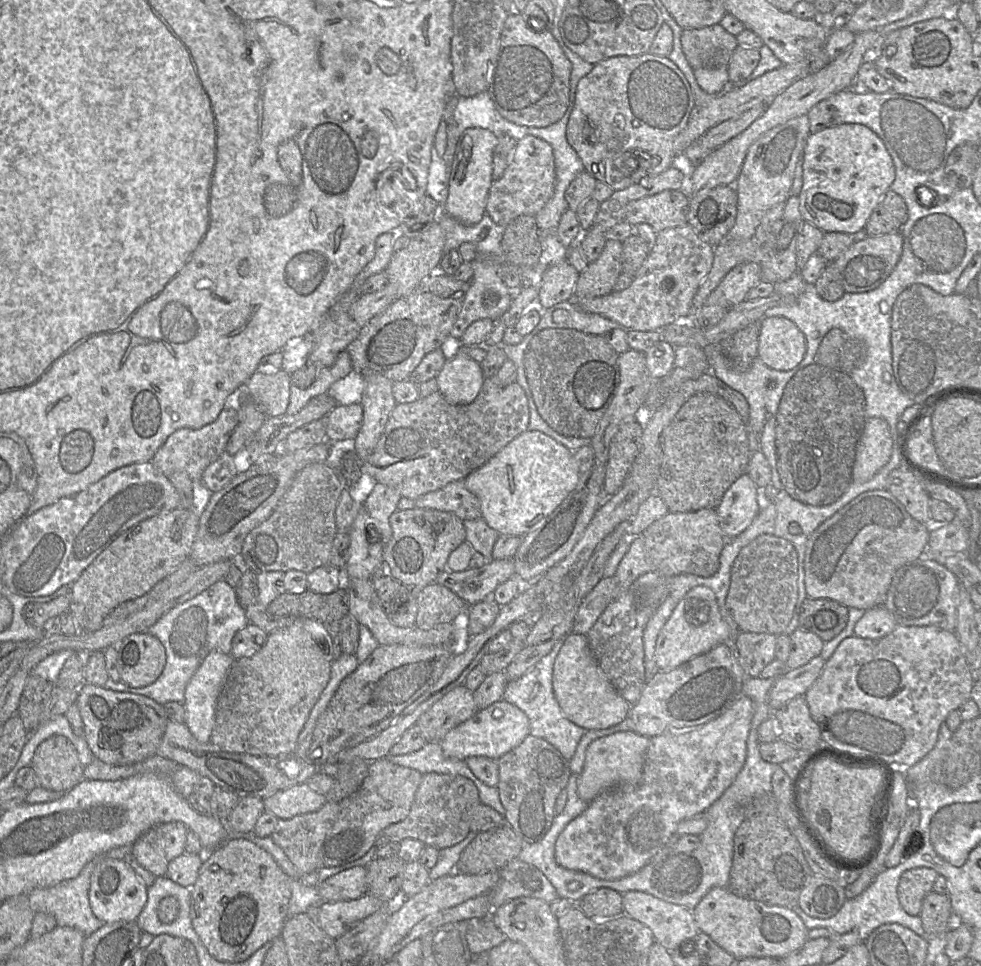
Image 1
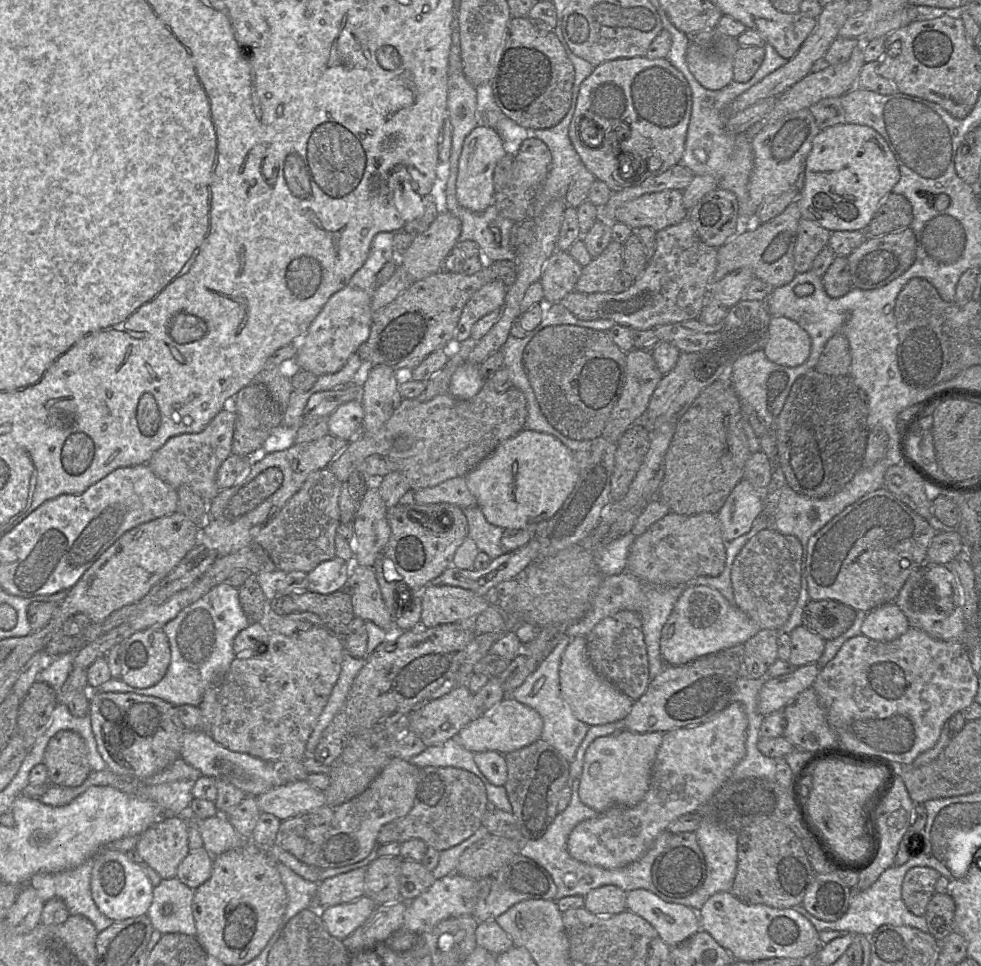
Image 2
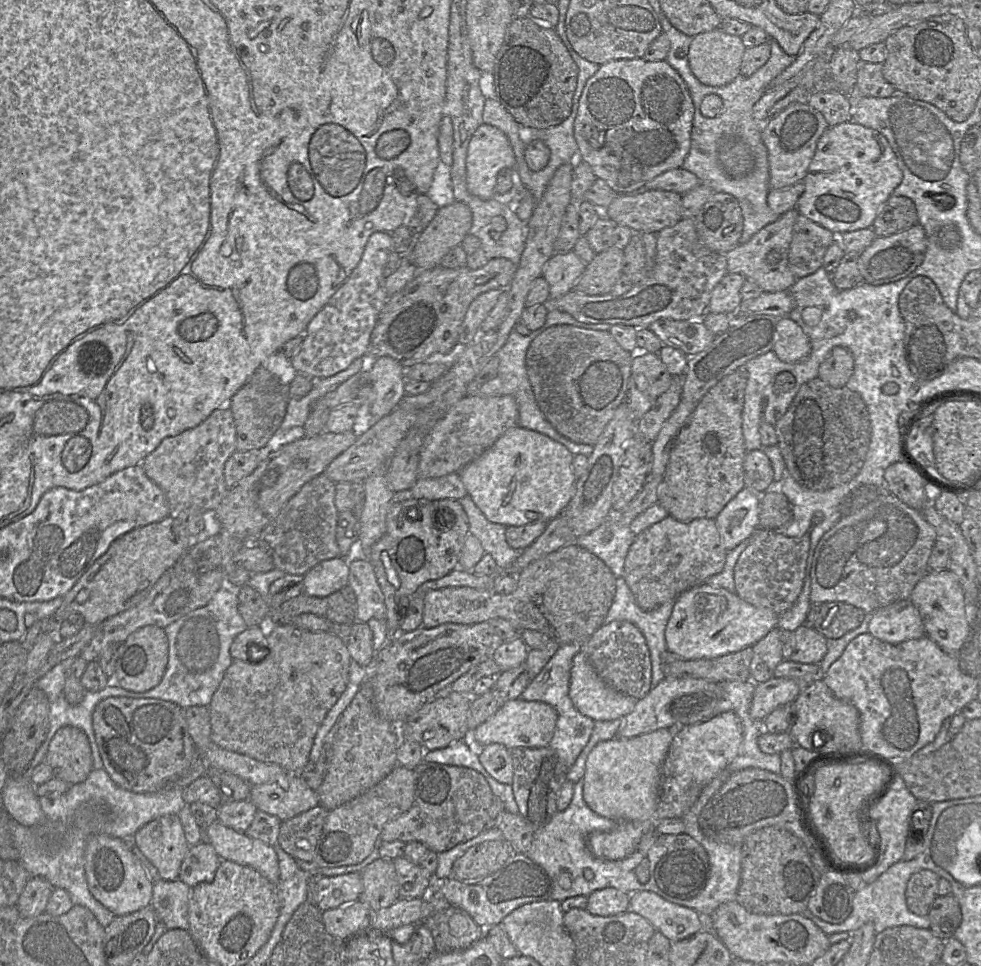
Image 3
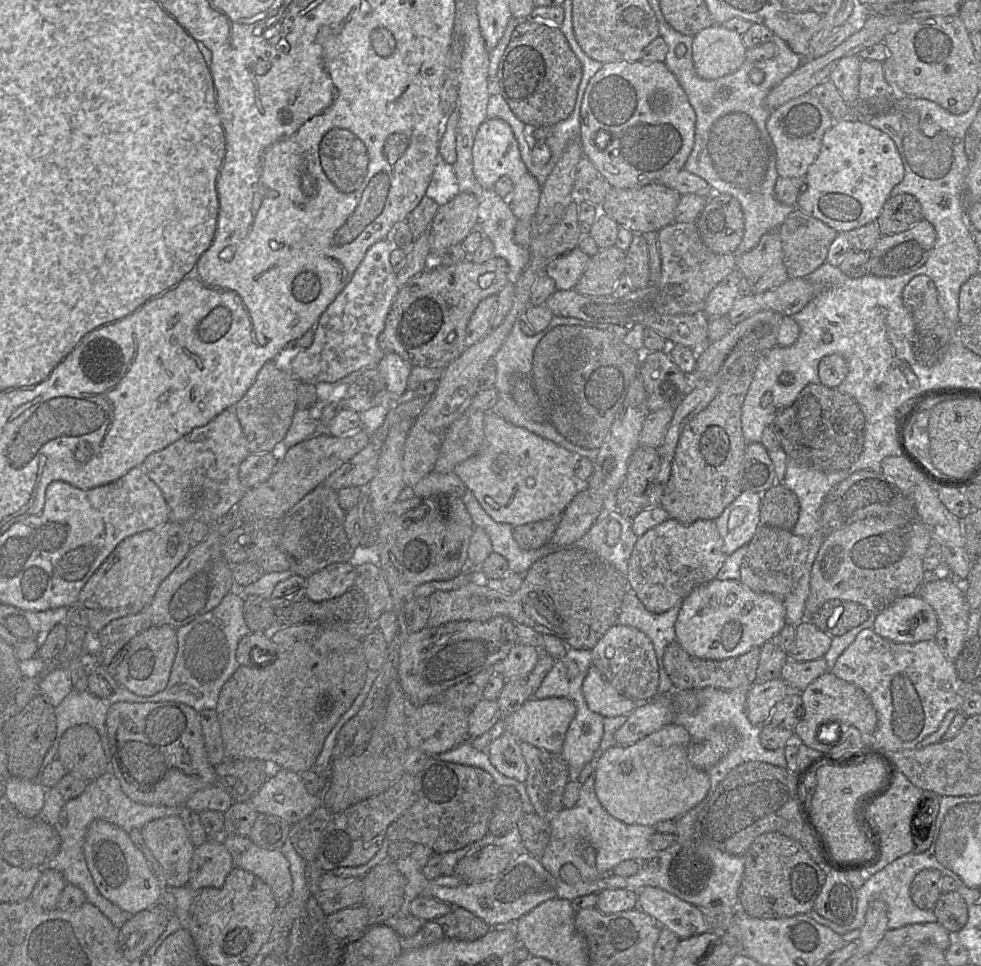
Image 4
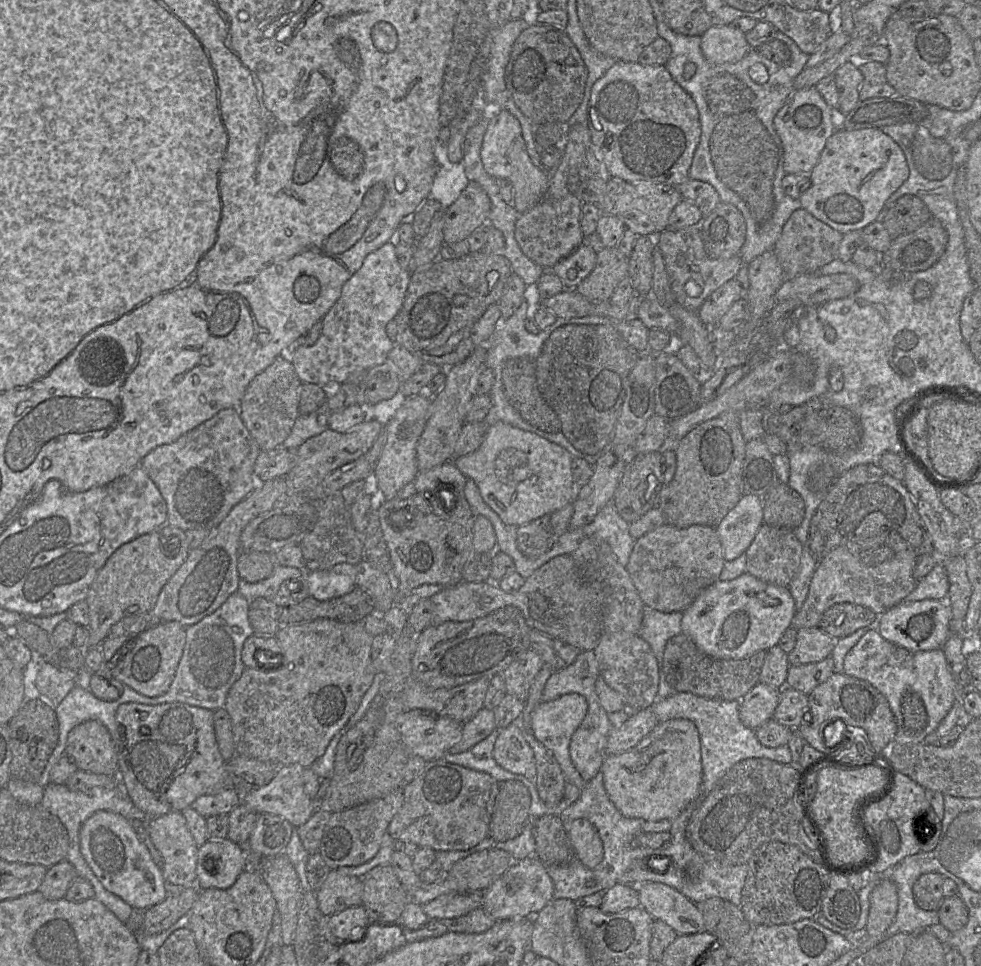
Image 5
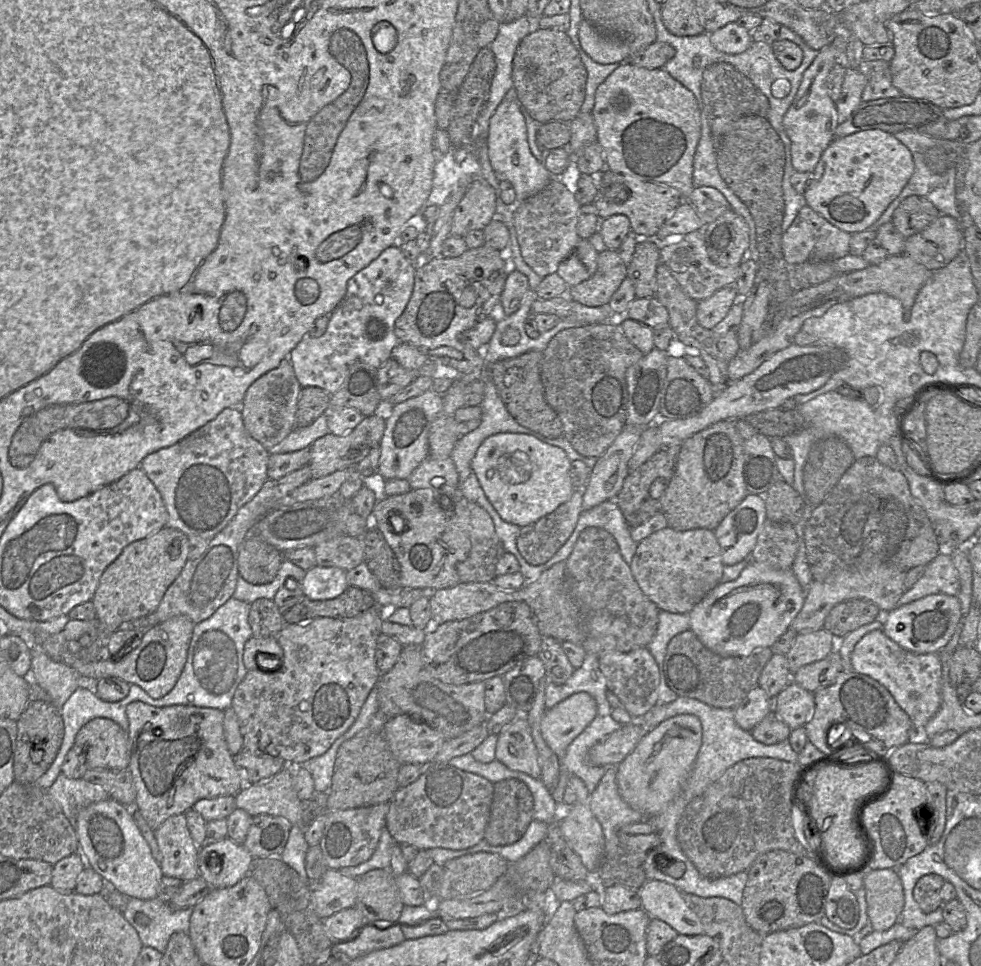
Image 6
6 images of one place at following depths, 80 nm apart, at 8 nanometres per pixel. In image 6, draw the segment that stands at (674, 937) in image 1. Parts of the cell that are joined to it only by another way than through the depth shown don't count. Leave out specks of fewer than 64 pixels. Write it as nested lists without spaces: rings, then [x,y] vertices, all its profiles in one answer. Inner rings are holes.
[[[647,880],[639,889],[641,909],[650,918],[670,925],[678,934],[703,934],[697,914],[686,904],[682,892],[675,886],[659,880]]]

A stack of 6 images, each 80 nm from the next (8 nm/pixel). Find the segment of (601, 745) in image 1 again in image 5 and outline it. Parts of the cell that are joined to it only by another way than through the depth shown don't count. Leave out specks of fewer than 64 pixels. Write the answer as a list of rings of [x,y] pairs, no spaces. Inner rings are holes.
[[[684,718],[659,722],[635,747],[620,755],[607,755],[601,765],[606,793],[628,818],[673,820],[700,793],[703,767],[696,725]]]

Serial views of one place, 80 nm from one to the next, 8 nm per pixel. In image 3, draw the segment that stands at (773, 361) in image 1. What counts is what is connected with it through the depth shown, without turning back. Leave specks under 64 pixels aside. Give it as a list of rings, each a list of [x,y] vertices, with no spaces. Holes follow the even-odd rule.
[[[784,316],[777,322],[772,351],[783,362],[796,363],[809,355],[811,344],[801,327],[790,317]]]

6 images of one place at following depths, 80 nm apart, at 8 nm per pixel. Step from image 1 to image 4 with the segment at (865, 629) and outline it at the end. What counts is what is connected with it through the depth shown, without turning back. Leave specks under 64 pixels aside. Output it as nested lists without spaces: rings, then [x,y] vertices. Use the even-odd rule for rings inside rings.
[[[917,594],[897,599],[876,614],[872,629],[895,643],[934,640],[938,619],[932,606]]]

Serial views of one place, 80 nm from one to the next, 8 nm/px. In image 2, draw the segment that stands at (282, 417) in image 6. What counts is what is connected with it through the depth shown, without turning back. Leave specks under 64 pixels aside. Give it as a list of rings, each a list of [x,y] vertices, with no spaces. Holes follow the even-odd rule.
[[[254,381],[242,388],[236,395],[236,423],[233,433],[231,453],[247,456],[255,450],[263,450],[263,444],[274,428],[282,425],[284,410],[270,396],[268,390]]]

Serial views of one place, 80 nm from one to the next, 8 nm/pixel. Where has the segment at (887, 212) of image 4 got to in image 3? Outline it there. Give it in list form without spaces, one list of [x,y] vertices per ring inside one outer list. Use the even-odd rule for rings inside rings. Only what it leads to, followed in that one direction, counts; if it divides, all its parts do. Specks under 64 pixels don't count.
[[[891,195],[882,205],[871,228],[876,236],[887,236],[918,223],[915,203],[907,196]]]

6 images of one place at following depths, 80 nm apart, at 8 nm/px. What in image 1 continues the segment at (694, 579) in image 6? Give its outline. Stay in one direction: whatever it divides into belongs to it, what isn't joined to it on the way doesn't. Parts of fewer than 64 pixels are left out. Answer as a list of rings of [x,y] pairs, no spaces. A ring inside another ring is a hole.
[[[703,508],[693,512],[669,511],[641,534],[645,540],[646,562],[650,566],[650,571],[665,576],[714,575],[719,568],[720,553],[726,544],[716,509],[713,508]]]

